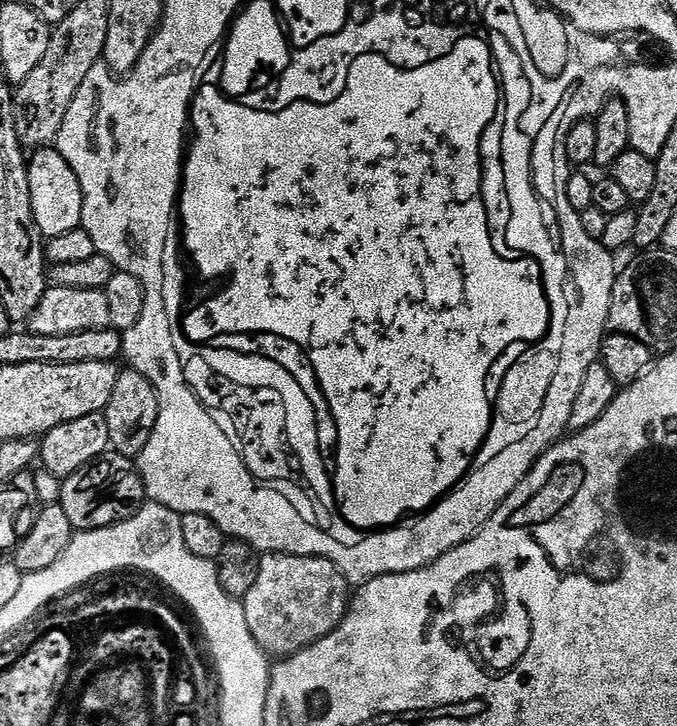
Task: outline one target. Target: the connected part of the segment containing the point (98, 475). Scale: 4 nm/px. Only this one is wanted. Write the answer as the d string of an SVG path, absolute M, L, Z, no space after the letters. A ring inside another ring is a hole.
M111 450L70 474L60 486L59 504L66 510L66 518L70 518L70 526L76 532L102 530L120 524L139 512L145 503L144 480L139 467L129 457Z

